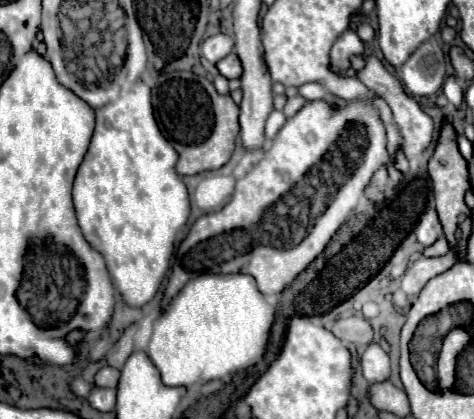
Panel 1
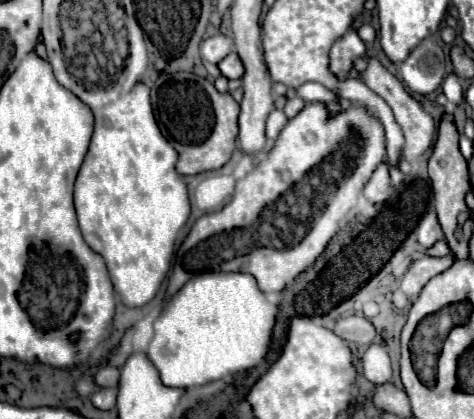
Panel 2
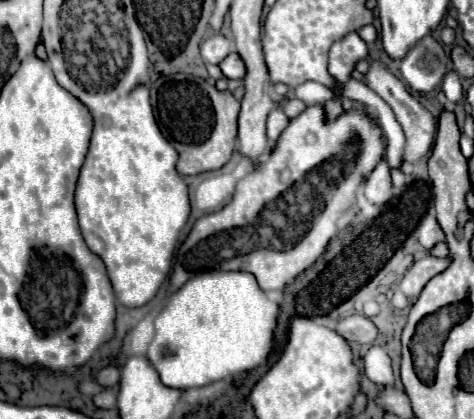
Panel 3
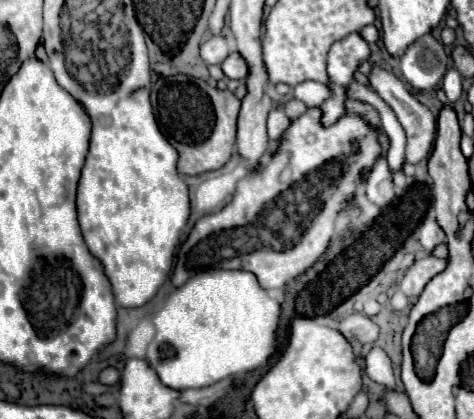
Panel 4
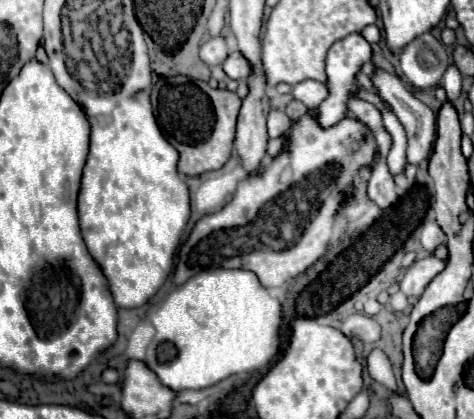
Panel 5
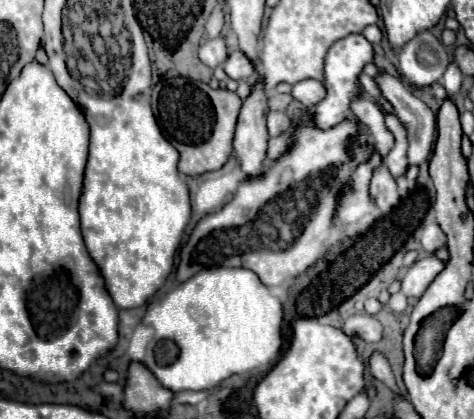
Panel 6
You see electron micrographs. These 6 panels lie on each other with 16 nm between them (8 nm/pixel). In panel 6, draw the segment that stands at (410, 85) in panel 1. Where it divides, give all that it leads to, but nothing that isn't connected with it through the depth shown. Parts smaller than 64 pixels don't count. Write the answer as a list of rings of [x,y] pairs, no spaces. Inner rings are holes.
[[[428,30],[418,32],[398,50],[400,72],[414,86],[430,86],[438,82],[450,62],[442,42]]]

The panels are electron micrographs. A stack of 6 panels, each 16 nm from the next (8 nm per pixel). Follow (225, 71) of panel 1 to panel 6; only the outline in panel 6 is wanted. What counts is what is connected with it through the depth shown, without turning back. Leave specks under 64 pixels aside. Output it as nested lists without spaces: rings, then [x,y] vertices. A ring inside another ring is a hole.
[[[234,50],[224,62],[224,70],[232,80],[248,80],[254,76],[254,64],[242,50]]]

